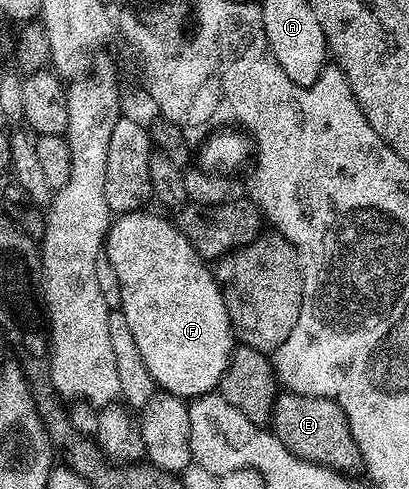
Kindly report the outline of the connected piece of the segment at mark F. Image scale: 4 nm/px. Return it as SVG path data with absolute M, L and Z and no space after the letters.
M138 211L136 213L122 213L112 218L109 226L109 234L105 237L103 246L103 256L109 261L113 268L113 273L119 279L121 288L120 313L127 319L127 327L131 327L131 335L135 335L135 347L139 347L139 355L143 355L143 363L147 363L147 371L151 371L151 379L158 390L170 393L182 399L192 399L201 397L205 393L212 393L220 386L221 377L225 373L225 368L229 362L230 355L235 348L235 334L232 325L229 323L229 312L225 306L225 300L221 294L221 289L217 285L217 278L214 270L199 256L195 247L182 235L172 220L164 221L161 217L156 217L150 211Z

